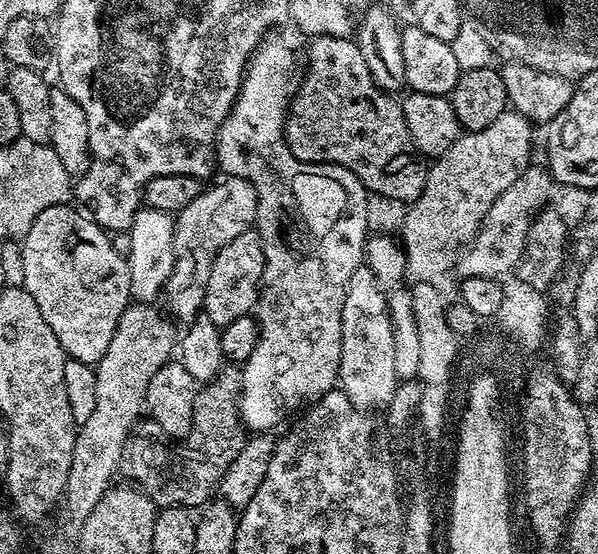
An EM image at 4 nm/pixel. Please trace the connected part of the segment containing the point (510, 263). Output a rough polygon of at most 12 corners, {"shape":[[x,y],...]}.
{"shape":[[527,166],[495,200],[456,273],[500,279],[521,259],[531,217],[548,205],[548,169]]}

